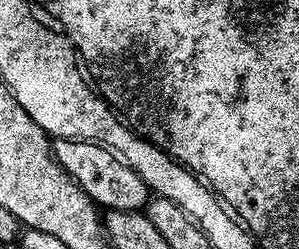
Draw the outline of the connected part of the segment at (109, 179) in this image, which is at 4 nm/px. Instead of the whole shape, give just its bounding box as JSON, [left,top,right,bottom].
[52,138,148,210]

